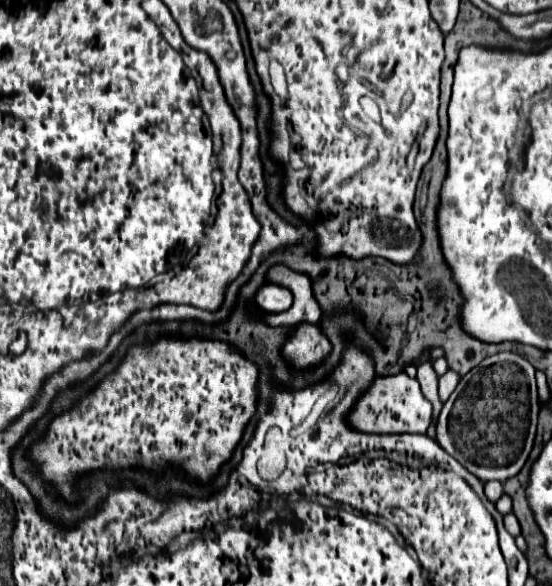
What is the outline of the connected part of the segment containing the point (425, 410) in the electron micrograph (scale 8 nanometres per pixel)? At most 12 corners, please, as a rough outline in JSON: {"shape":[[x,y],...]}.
{"shape":[[408,374],[378,376],[348,420],[362,432],[424,434],[432,402]]}

